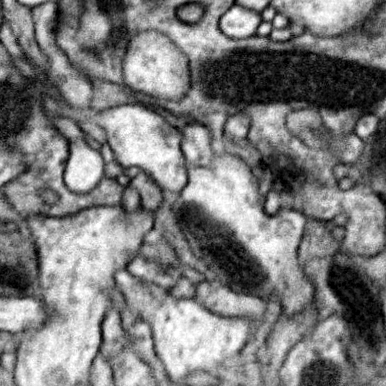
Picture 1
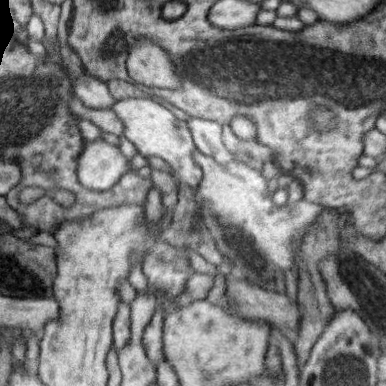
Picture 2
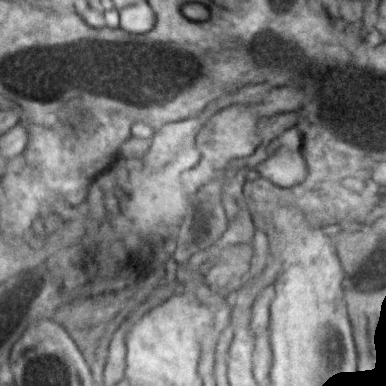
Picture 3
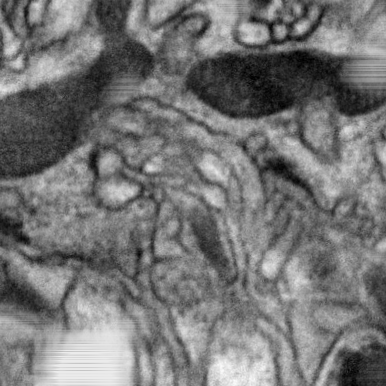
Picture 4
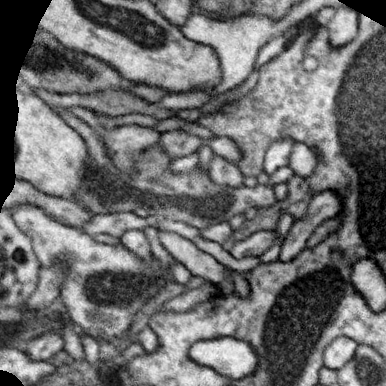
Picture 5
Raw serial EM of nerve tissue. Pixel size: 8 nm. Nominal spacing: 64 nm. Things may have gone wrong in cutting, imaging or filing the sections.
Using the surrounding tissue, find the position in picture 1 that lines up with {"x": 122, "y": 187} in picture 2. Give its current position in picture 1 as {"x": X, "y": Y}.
{"x": 101, "y": 192}

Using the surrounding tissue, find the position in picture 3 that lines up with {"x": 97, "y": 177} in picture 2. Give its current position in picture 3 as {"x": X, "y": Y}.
{"x": 292, "y": 176}

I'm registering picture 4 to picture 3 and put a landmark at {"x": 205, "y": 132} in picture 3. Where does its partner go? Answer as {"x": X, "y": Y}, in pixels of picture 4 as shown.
{"x": 190, "y": 146}

